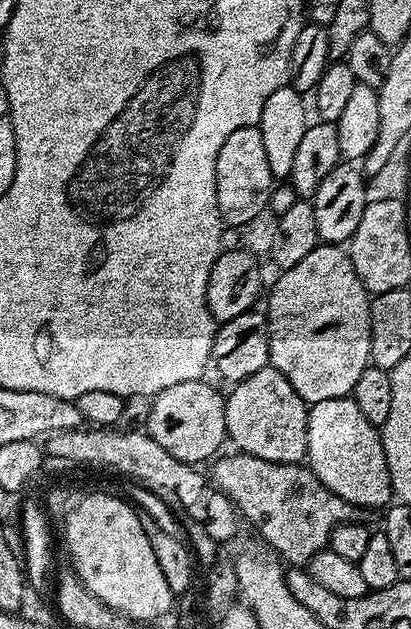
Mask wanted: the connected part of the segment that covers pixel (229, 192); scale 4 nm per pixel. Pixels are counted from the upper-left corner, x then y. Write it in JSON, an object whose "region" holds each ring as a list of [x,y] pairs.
{"region":[[[259,125],[238,128],[226,136],[222,152],[218,152],[216,165],[216,195],[220,220],[225,227],[244,227],[263,210],[269,209],[269,198],[274,187],[270,163],[266,161],[266,148],[262,145]]]}

